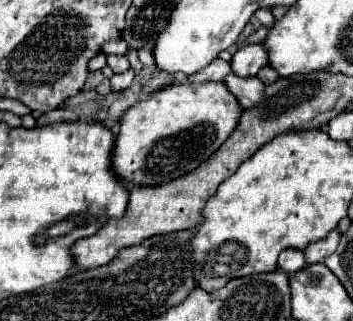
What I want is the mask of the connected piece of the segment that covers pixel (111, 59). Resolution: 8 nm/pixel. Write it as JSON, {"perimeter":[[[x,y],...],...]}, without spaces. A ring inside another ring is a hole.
{"perimeter":[[[107,56],[107,64],[113,72],[127,72],[131,68],[127,56]]]}

